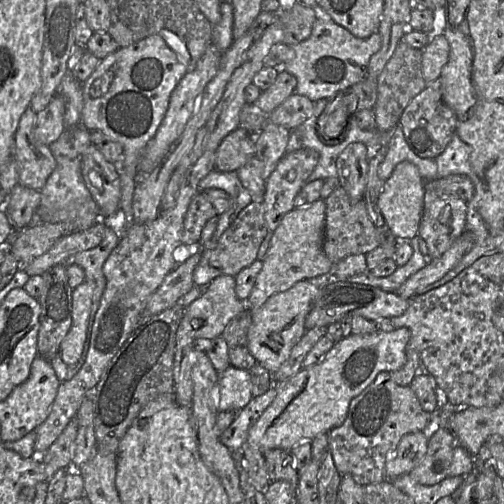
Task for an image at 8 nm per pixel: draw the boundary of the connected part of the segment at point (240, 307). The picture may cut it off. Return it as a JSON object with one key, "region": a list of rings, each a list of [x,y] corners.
{"region":[[[222,274],[185,308],[184,314],[189,319],[202,320],[202,326],[192,331],[192,339],[213,340],[220,337],[230,321],[245,311],[246,302],[238,299],[235,288],[235,277]]]}

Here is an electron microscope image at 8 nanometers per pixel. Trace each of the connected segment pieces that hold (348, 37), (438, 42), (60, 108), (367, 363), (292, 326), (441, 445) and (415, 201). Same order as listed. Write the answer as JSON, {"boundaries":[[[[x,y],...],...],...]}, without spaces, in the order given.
{"boundaries":[[[[316,19],[310,36],[290,46],[294,57],[281,69],[296,78],[296,94],[306,96],[312,102],[316,102],[323,98],[331,98],[363,80],[367,76],[370,58],[381,48],[381,43],[382,39],[378,31],[368,38],[360,39],[334,21],[324,22]]],[[[435,34],[421,51],[423,77],[427,85],[440,77],[449,60],[450,45],[444,35]]],[[[55,95],[46,108],[37,113],[35,138],[49,146],[64,132],[65,102],[61,96]]],[[[385,327],[371,334],[351,334],[335,343],[321,361],[307,369],[301,369],[286,383],[274,384],[272,380],[272,388],[277,389],[277,395],[249,429],[246,441],[261,452],[268,449],[290,451],[303,441],[311,442],[318,434],[328,434],[330,430],[341,426],[347,416],[351,400],[368,387],[380,372],[394,372],[403,367],[409,340],[410,331],[406,327]]],[[[308,280],[297,282],[290,289],[271,296],[261,307],[250,312],[248,349],[257,363],[275,374],[289,358],[293,347],[306,332],[305,320],[318,294],[319,288]]],[[[447,427],[439,428],[428,440],[427,451],[420,463],[408,473],[420,485],[432,486],[446,477],[453,459],[453,450],[456,445],[456,438]]],[[[409,161],[396,165],[391,176],[383,183],[378,206],[387,226],[399,241],[410,241],[418,235],[424,209],[425,180],[418,168]]]]}

